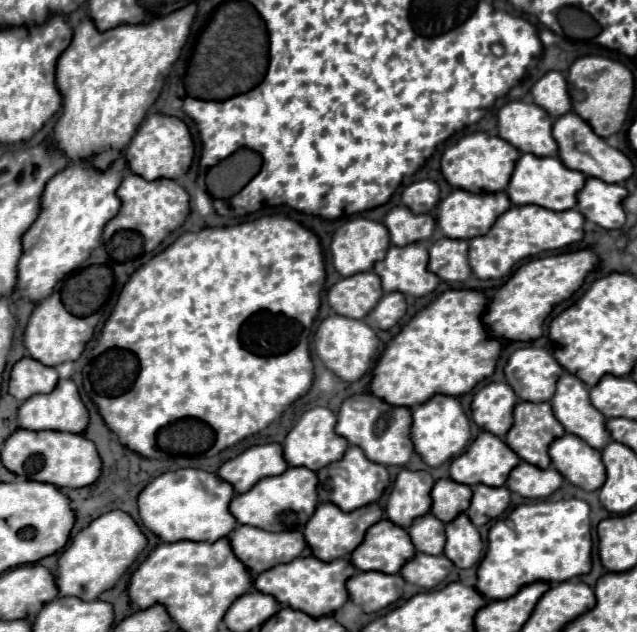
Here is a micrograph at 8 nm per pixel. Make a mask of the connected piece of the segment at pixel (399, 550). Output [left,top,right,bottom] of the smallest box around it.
[351,519,415,573]

